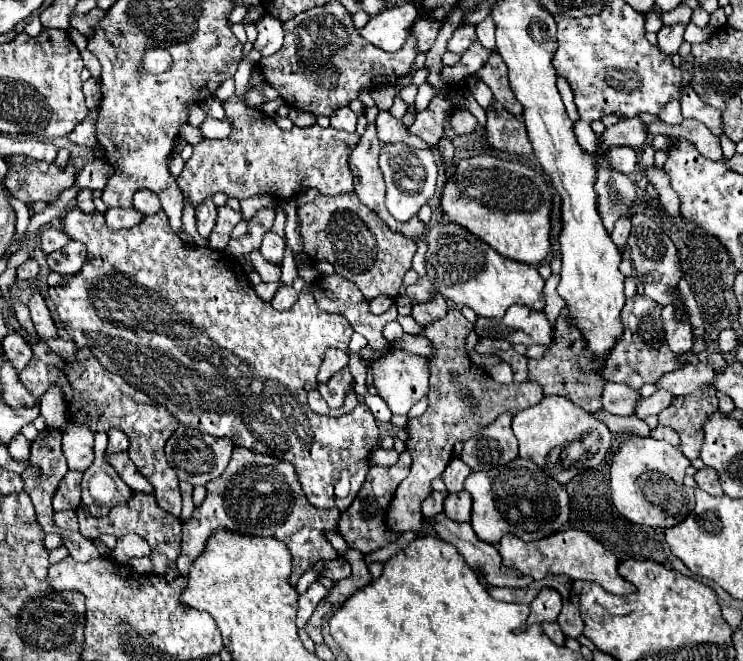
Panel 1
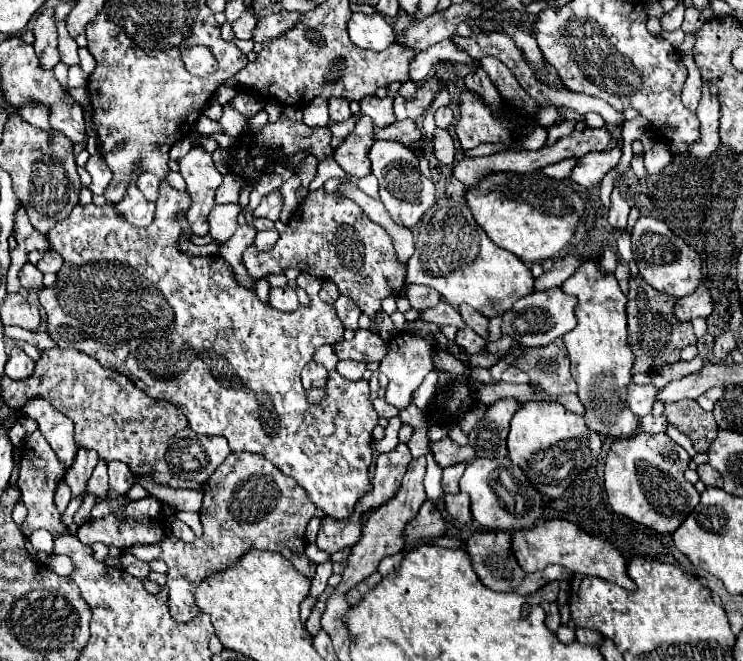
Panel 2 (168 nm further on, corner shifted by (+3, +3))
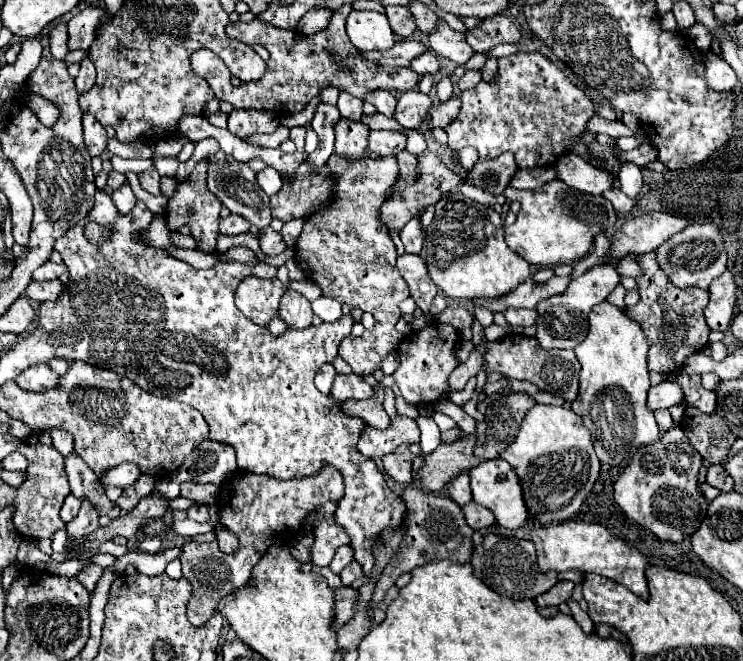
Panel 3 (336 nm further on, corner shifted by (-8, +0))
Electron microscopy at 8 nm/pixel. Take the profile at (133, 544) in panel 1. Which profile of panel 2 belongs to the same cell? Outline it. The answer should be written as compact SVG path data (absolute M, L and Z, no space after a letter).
M236 453L228 455L228 461L212 473L212 477L204 483L204 503L198 511L204 533L192 543L184 543L178 537L166 537L160 547L158 545L134 545L122 549L122 553L132 553L140 561L162 559L168 565L168 607L170 615L178 623L186 623L194 619L200 611L194 603L194 589L198 583L212 571L220 571L230 567L238 557L242 557L248 549L270 549L284 555L292 567L304 577L312 579L316 563L306 557L306 525L312 517L324 519L324 513L292 481L272 465L264 461L264 457L256 457L256 453Z

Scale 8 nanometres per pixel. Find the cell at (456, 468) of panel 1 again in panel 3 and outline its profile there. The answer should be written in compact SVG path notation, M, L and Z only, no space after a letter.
M467 472L455 476L455 478L447 484L447 494L449 494L449 498L453 498L459 506L471 502L471 488L469 488L469 476L467 476Z

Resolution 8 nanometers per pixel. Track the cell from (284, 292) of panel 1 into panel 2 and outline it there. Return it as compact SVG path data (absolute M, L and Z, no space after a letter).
M292 287L270 289L270 305L278 311L294 311L298 307L298 297Z

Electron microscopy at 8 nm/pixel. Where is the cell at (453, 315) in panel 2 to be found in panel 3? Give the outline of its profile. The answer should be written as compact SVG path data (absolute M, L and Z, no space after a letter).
M475 320L473 324L473 342L479 346L485 346L485 360L483 368L487 372L501 372L507 378L517 378L517 380L529 380L535 386L539 386L543 392L555 394L565 398L567 402L575 400L577 394L577 372L579 372L579 362L575 358L573 350L545 350L539 346L535 338L523 336L523 334L505 334L503 338L495 342L487 342L483 334L483 326Z

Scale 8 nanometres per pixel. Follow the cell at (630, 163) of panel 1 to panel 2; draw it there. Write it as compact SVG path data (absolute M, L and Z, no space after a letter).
M620 147L606 149L604 153L586 153L578 159L578 165L574 167L570 179L582 187L594 187L620 161L620 155Z

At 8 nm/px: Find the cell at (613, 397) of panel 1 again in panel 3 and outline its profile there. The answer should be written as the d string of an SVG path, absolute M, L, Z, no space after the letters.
M661 382L657 386L651 386L649 390L649 400L647 406L649 410L659 410L659 408L671 408L675 404L683 402L683 390L677 382Z

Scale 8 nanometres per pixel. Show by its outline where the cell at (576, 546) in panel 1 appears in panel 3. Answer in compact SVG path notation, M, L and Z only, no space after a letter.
M581 520L551 524L551 526L533 530L531 540L537 546L537 564L539 564L541 572L547 572L547 570L555 570L555 572L565 572L565 570L595 572L599 576L615 580L617 584L627 586L631 592L635 592L643 600L649 598L649 588L647 588L647 578L645 578L647 558L639 550L629 548L623 540L615 538L601 524L581 522Z

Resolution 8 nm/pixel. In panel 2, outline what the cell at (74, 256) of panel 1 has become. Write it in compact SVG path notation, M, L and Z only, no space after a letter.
M46 251L44 257L38 261L36 267L38 267L42 273L58 273L62 265L64 265L64 259L60 257L60 253L56 253L56 251Z

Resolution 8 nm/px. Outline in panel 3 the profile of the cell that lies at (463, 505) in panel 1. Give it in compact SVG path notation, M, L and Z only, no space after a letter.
M469 502L463 506L463 512L465 512L465 520L467 524L473 528L473 530L483 530L483 528L489 528L495 524L495 516L489 508L483 508L475 502Z

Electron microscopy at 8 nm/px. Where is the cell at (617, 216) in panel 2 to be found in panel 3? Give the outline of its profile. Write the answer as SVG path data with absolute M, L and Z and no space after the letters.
M609 188L607 192L603 192L603 198L611 200L611 204L615 206L615 210L621 212L621 214L629 214L635 208L635 202L625 192L621 192L617 188Z

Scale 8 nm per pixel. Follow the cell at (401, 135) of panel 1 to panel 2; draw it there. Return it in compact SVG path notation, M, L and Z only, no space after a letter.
M390 95L378 99L378 97L364 97L360 101L360 107L362 107L362 113L368 115L376 127L388 127L396 121L394 117L394 109L392 109L392 103L394 99Z

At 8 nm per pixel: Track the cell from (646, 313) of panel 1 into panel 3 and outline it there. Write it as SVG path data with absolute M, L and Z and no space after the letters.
M655 252L641 254L639 264L645 270L645 276L637 278L637 288L639 288L641 300L637 302L637 306L629 308L627 314L637 324L641 324L645 336L649 338L649 356L647 356L649 370L663 372L663 374L679 372L683 360L689 354L699 352L707 344L709 328L705 324L703 310L707 306L709 292L701 290L701 288L693 288L693 292L691 292L691 290L677 288L675 284L671 284L667 280L667 276L663 276L663 270L659 268Z

